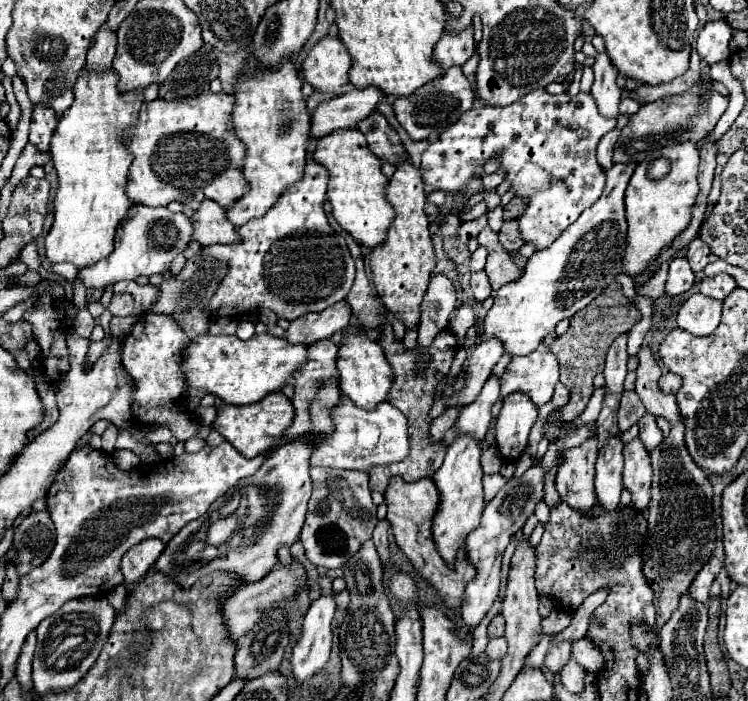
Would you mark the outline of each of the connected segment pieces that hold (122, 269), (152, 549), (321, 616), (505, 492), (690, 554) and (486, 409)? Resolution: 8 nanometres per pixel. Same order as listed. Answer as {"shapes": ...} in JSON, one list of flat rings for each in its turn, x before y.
{"shapes":[[[132,205,128,215,120,221,116,231,114,251,92,267,80,269,80,277,86,287,104,289,108,283,118,283,124,279,136,279,140,275,164,273,164,267,174,261,176,255,184,253,186,245,192,239,192,221,184,213,172,213,166,207,148,207,148,205]],[[146,539,144,543,138,543,136,547,132,547,132,551,128,551,128,555,124,555,122,559,122,575,124,581,128,585,136,583,138,579,142,579,156,563,156,559,160,557,160,553,164,551,164,543,160,543,158,539]],[[332,593,322,595,318,601,314,601,306,613,302,637,292,651,292,671,300,683,314,677,330,657,330,621,334,617,334,611,336,601]],[[536,465,536,467,530,467,520,479,506,481,506,485,498,491,498,495,484,507,482,521,480,521,478,529,472,531,466,539,464,553,466,553,466,559,476,569,476,577,466,585,460,615,470,629,478,627,478,623,482,621,482,617,486,615,486,611,492,607,492,603,498,597,502,553,508,547,510,539,524,527,526,519,530,515,534,515,536,505,544,499,544,475,546,475,546,469]],[[642,347,638,353,640,365,636,369,636,393,646,405,646,411,670,421,670,435,650,453,654,481,652,481,652,501,648,511,648,537,644,537,644,577,654,591,654,607,656,607,656,625,662,627,676,611,676,603,680,603,680,595,688,591,696,571,712,557,714,541,716,541,716,525,712,519,712,485,708,475,692,461,684,445,684,423,678,413,676,397,666,395,658,387,658,379,662,375,654,353,648,347]],[[490,377,486,381,484,389,480,391,478,399,460,411,460,415,454,423,456,433,472,435,474,439,482,441,486,435,486,429,490,425,490,419,492,419,490,409,498,399,500,399,500,381,498,381,498,377]]]}

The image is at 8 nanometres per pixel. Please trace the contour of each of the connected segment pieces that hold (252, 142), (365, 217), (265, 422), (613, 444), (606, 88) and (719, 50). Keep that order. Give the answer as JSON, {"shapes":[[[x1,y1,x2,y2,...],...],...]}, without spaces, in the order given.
{"shapes":[[[292,59,290,63,278,63,276,67,264,67,264,65,244,65,238,71,238,77,234,79,234,109,230,115,230,125,236,137,244,141,246,155,242,161,242,173,248,181,248,191,244,197,240,197,232,207,226,209,226,217,232,225,244,225,250,219,266,215,266,211,276,203,276,199,284,193,284,189,304,175,306,165,306,145,310,141,310,113,302,95,302,79,298,69,294,67]],[[358,129,334,131,318,139,314,159,330,171,328,199,332,203,332,215,340,223,340,227,368,249,382,245,388,225,392,225,392,219,396,215,392,205,386,201,388,177,382,173,382,163,370,151,366,137]],[[276,391,272,395,266,395,260,403,252,403,252,405,220,405,218,409,218,417,212,423,212,429,216,429,228,443,232,443,242,455,246,457,256,457,262,455,266,451,270,451,272,447,278,445,282,433,290,427,294,419,294,407,292,401]],[[610,437,608,445,600,451,596,461,596,495,606,511,614,511,618,507,620,493,624,489,623,447,620,437]],[[596,53,596,61,592,69,594,69,594,85,590,93,596,99,596,105,600,107,600,115,618,119,620,117,620,111,618,111,620,87,616,85,618,69,612,65,606,53]],[[724,19,708,21,698,35,696,49,698,49,700,57,708,65,712,65,716,61,722,61,722,59,730,57,730,49,728,49,730,37,732,37,732,29]]]}

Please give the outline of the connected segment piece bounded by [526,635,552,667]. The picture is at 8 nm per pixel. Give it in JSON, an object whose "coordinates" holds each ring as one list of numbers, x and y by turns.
{"coordinates":[[544,635,542,637,542,641,538,643,538,647,536,649,532,649,532,653,528,655,528,659,526,659,526,665,528,663,532,663,532,665,536,665,536,667,540,667,542,663,544,663,544,655,546,655,546,651,548,651,548,647,552,647,552,637,548,637,548,635]]}

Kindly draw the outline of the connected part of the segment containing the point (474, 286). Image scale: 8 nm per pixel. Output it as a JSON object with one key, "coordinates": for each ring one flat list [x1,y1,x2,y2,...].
{"coordinates":[[484,271,472,273,472,277,470,277,470,289,472,289,474,299,476,299,478,303,486,301,486,299,490,297,490,293,492,293,492,287,490,287,490,283,488,283,488,275,486,275]]}

